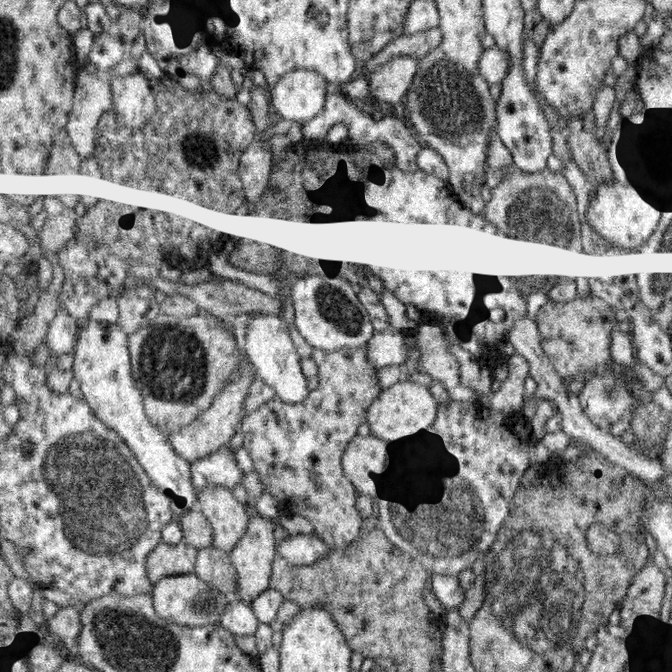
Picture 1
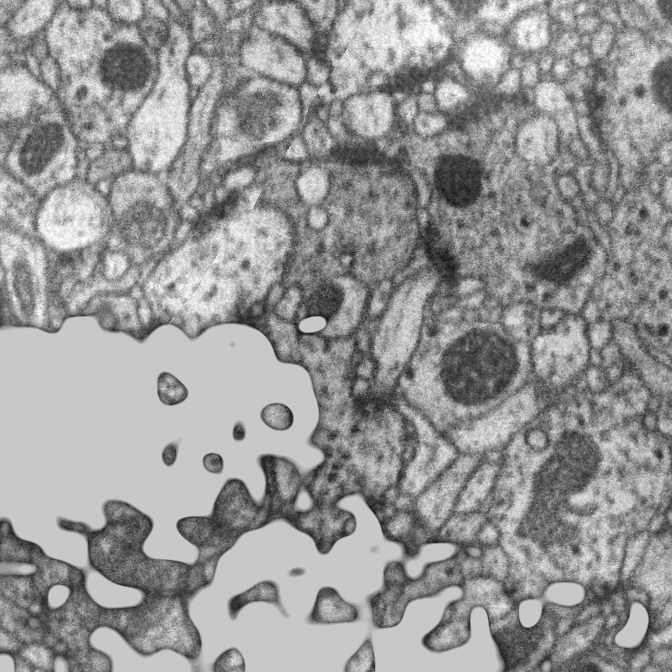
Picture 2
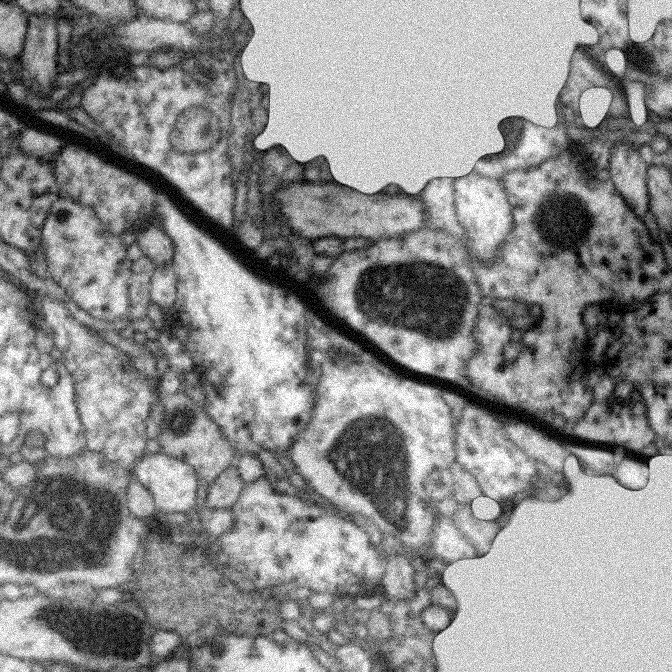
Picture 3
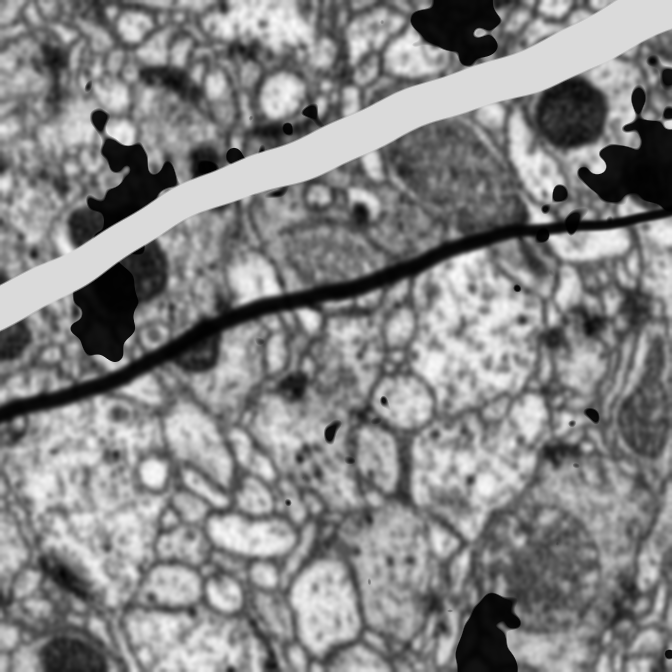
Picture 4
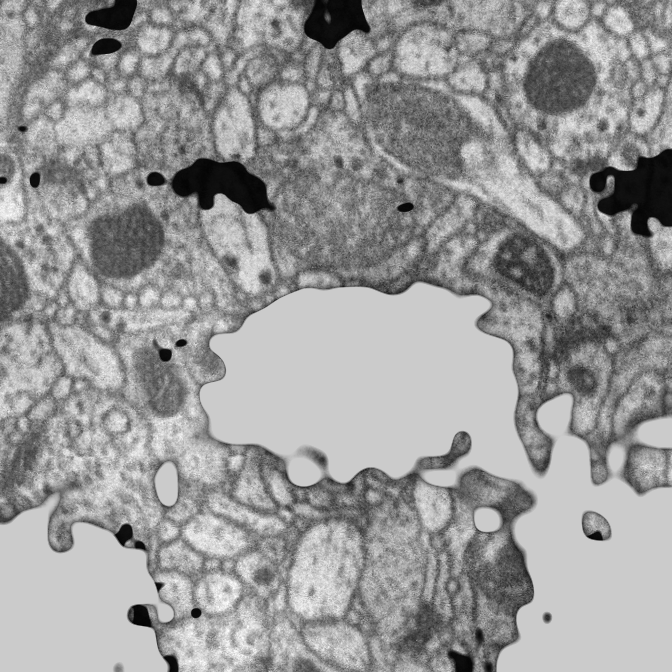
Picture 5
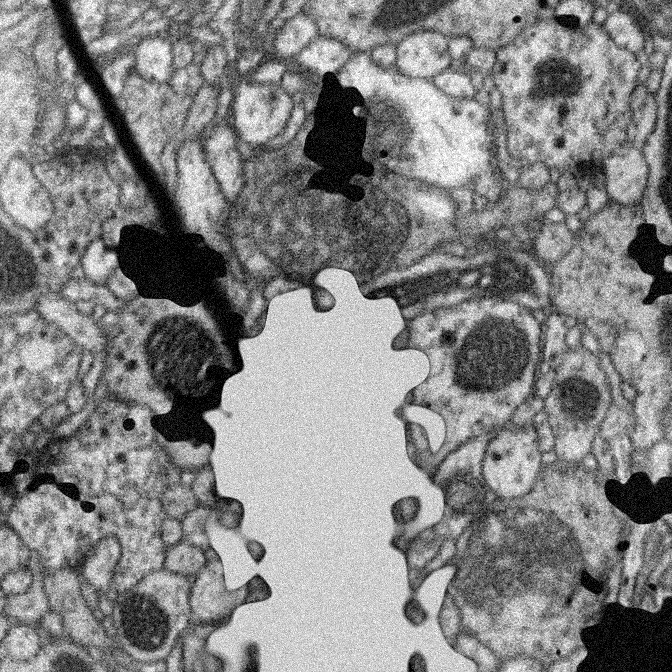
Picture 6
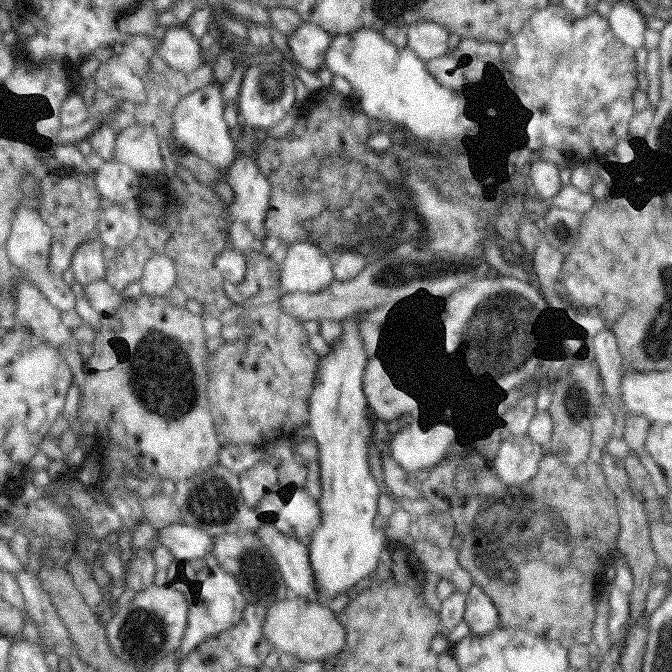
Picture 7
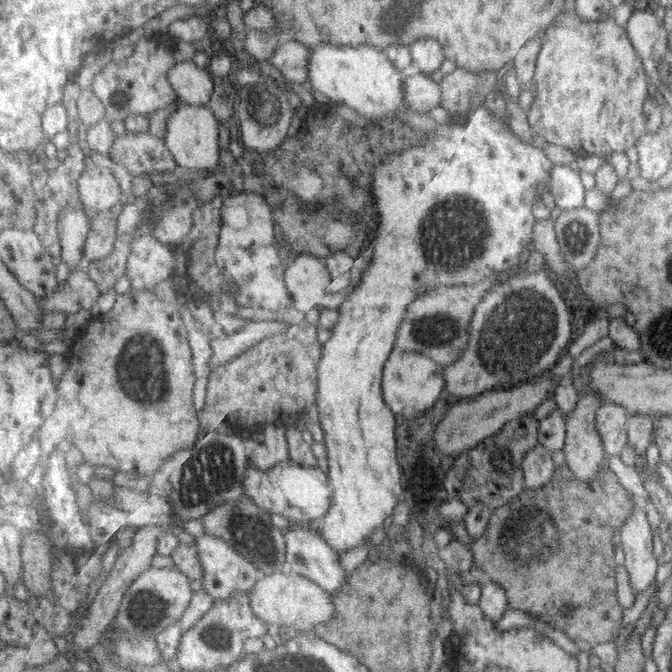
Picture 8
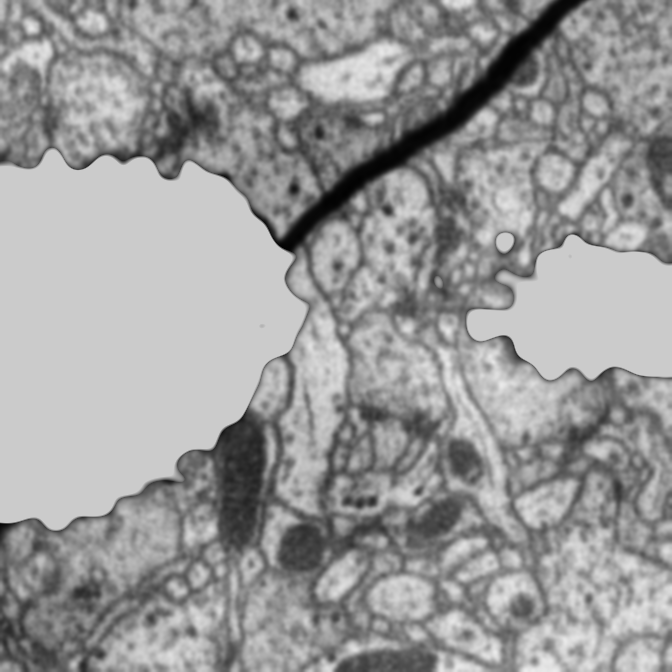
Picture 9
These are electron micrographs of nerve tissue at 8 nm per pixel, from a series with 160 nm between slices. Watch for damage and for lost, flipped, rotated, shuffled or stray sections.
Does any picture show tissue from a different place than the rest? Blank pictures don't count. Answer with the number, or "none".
3

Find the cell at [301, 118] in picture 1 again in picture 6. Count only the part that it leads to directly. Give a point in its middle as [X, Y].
[261, 112]

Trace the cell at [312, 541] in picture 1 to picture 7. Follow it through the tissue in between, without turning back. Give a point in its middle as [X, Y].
[188, 544]

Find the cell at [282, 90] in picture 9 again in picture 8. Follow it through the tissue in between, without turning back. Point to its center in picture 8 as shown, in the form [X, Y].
[422, 93]

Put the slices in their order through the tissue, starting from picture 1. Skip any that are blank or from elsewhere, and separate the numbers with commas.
1, 2, 4, 5, 6, 7, 8, 9

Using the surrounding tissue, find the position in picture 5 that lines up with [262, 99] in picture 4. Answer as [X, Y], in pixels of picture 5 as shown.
[267, 107]

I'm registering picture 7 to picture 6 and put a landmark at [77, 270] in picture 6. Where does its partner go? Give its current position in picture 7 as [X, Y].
[66, 289]

